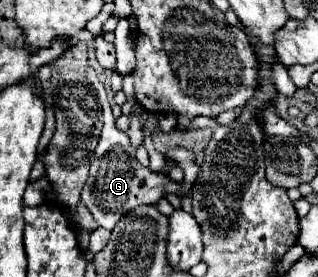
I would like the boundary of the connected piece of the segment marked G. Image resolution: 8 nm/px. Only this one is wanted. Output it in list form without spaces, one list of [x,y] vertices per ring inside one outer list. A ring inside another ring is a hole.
[[[87,67],[87,77],[91,82],[96,97],[102,105],[103,127],[100,133],[100,141],[94,149],[94,161],[90,165],[90,177],[82,189],[82,203],[86,205],[86,209],[92,213],[92,217],[106,229],[112,229],[116,225],[116,221],[120,221],[126,213],[134,211],[138,205],[148,205],[148,203],[158,203],[158,199],[164,195],[164,191],[168,193],[180,193],[180,183],[170,181],[166,175],[162,173],[154,173],[148,167],[142,167],[136,161],[134,149],[128,141],[128,135],[122,133],[116,127],[115,117],[112,114],[111,105],[108,102],[104,85],[99,81],[95,70]]]

